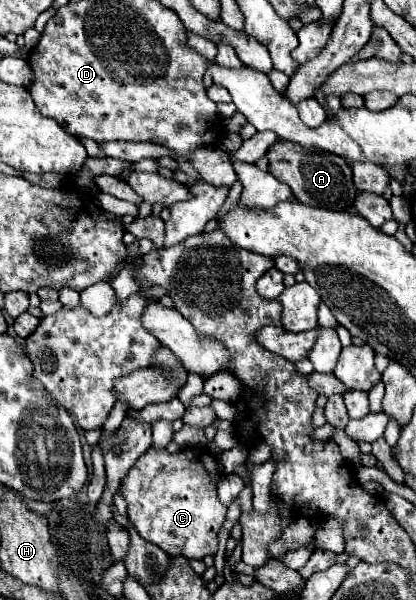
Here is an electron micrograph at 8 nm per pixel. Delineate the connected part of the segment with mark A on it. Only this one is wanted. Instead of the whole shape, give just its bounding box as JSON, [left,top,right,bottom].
[267,141,357,211]

